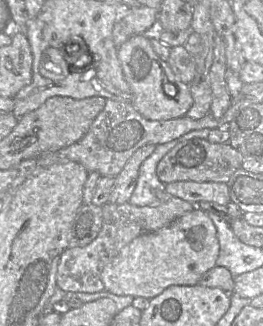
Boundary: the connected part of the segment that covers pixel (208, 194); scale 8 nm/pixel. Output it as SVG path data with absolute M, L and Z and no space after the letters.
M176 181L165 184L165 191L192 204L215 202L221 205L231 202L227 183Z

